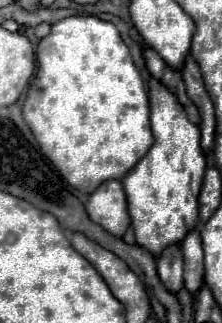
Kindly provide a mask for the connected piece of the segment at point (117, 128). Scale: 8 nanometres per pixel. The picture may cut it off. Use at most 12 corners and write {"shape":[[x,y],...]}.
{"shape":[[69,16],[37,46],[23,118],[83,194],[154,138],[111,22]]}

